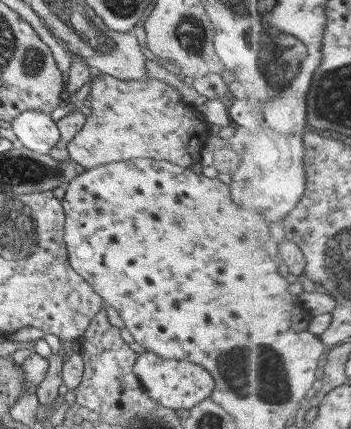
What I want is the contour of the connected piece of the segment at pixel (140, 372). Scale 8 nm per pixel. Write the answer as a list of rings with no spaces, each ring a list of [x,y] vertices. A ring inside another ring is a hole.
[[[147,350],[137,355],[132,372],[149,398],[174,411],[178,408],[190,409],[209,397],[214,388],[213,377],[201,365],[187,359],[164,359]]]

